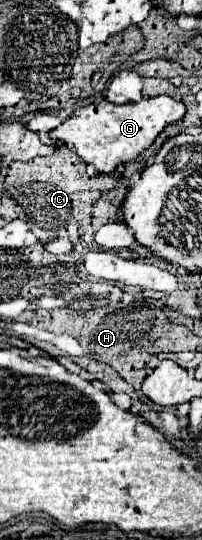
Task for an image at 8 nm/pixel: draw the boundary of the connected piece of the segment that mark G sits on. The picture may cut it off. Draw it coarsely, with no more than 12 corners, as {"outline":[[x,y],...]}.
{"outline":[[100,99],[50,137],[100,173],[140,161],[184,103]]}

